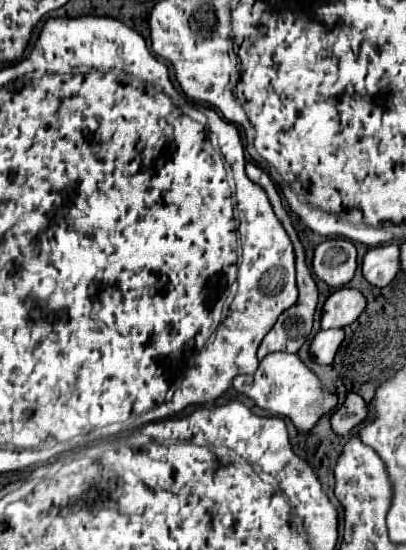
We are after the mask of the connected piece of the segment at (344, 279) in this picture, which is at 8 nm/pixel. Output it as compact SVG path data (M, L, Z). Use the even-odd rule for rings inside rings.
M327 240L315 248L313 272L325 284L341 288L355 276L357 270L357 250L349 240Z

